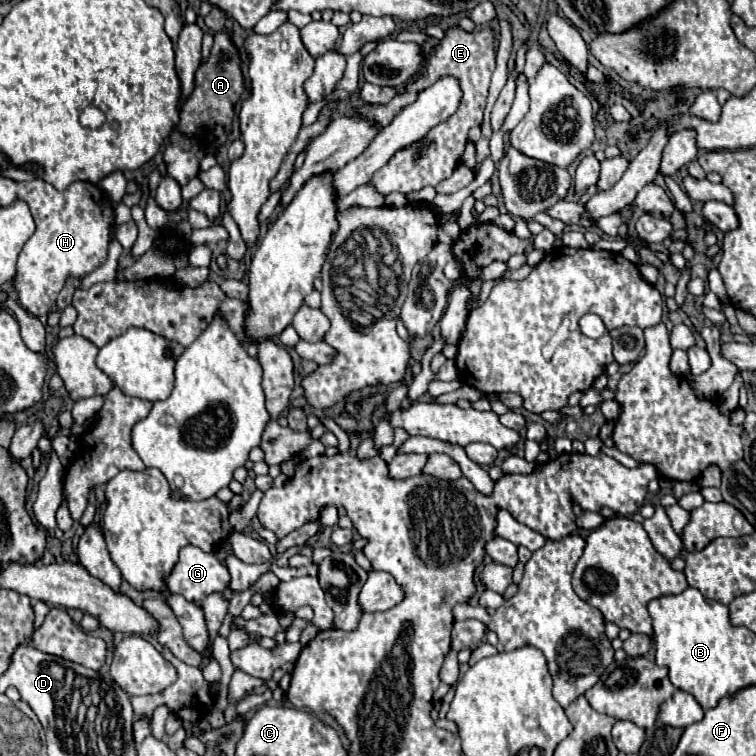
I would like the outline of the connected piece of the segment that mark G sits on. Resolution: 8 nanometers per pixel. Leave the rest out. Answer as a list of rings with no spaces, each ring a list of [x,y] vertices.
[[[186,545],[180,551],[176,567],[166,577],[168,593],[182,595],[190,603],[200,603],[214,591],[224,591],[228,583],[228,569],[216,559],[216,555],[204,553],[194,545]]]

